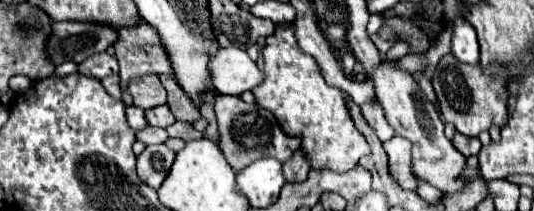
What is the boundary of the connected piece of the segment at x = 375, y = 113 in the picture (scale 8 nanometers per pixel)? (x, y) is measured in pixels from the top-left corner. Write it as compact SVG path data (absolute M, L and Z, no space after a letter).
M375 101L375 105L363 105L361 107L361 111L363 111L363 117L367 119L367 123L369 123L369 127L375 131L375 135L381 139L381 141L387 141L387 139L391 139L395 133L393 133L393 129L389 127L389 123L385 121L385 115L383 115L383 109L381 109L381 105Z

